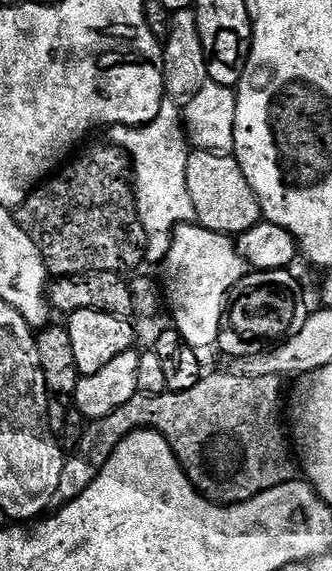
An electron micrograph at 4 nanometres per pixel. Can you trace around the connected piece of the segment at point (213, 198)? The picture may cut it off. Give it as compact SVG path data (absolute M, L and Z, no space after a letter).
M191 150L188 157L188 197L196 209L197 226L221 235L237 237L263 222L260 201L248 185L248 177L230 153Z

